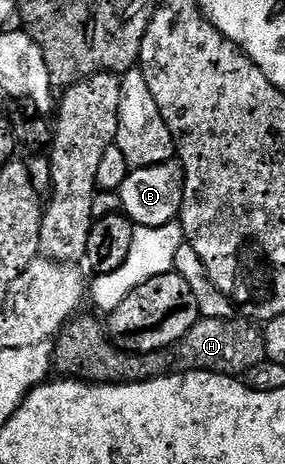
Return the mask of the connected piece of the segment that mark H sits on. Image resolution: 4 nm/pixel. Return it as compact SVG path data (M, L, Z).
M77 315L60 329L54 340L54 368L61 377L76 378L90 384L141 384L147 380L157 380L181 372L221 372L226 378L240 378L254 366L265 359L264 333L255 323L244 318L231 320L200 321L170 348L153 352L124 352L117 348L108 337L108 330L103 319L95 320L92 316Z

